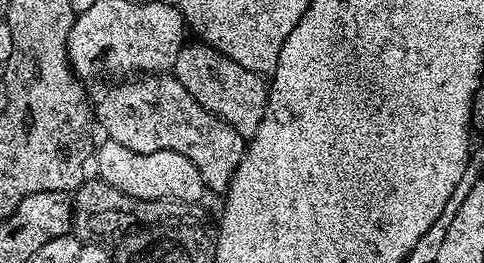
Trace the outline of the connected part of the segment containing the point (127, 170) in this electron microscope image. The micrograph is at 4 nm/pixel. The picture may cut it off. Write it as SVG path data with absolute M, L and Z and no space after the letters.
M101 140L94 153L94 169L96 165L101 181L117 188L127 196L139 200L174 201L181 203L200 203L205 200L206 186L198 167L186 155L178 155L178 151L154 151L153 153L135 153L122 143Z

